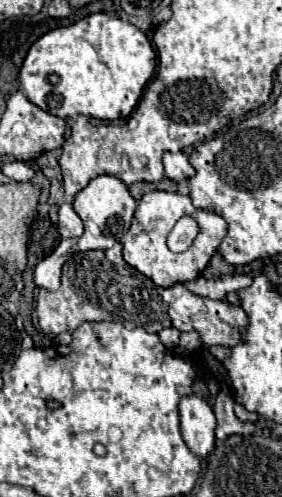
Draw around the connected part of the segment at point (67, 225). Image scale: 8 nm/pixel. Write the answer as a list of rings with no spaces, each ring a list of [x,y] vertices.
[[[63,203],[59,207],[59,233],[61,237],[81,237],[83,235],[83,221],[81,217],[75,213],[73,205]]]

